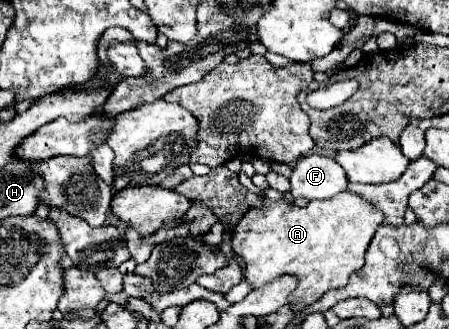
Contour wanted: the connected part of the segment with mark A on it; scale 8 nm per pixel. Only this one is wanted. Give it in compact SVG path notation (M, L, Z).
M350 190L324 202L310 202L304 208L296 208L296 204L286 198L264 198L260 208L250 208L242 216L232 236L232 246L242 254L246 262L244 276L254 288L278 278L278 274L296 274L300 282L290 294L290 304L294 312L300 312L322 298L324 292L348 284L350 274L364 266L366 248L382 222L382 210Z

